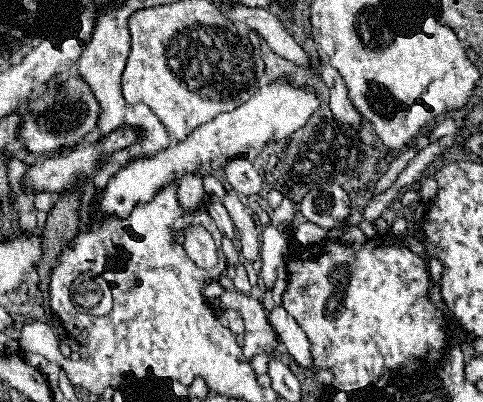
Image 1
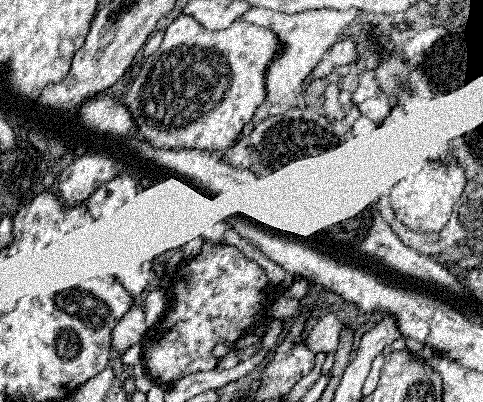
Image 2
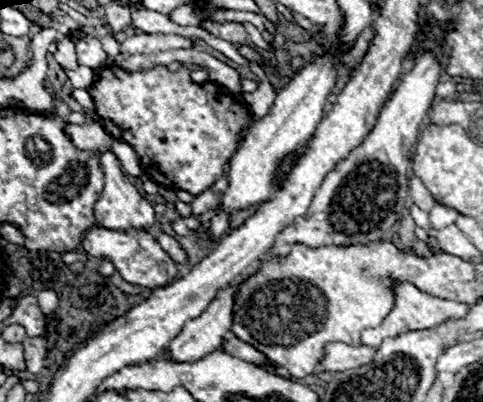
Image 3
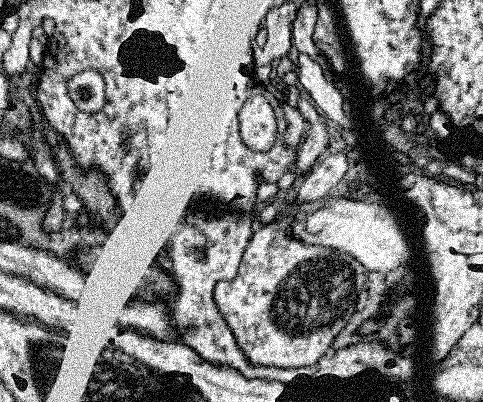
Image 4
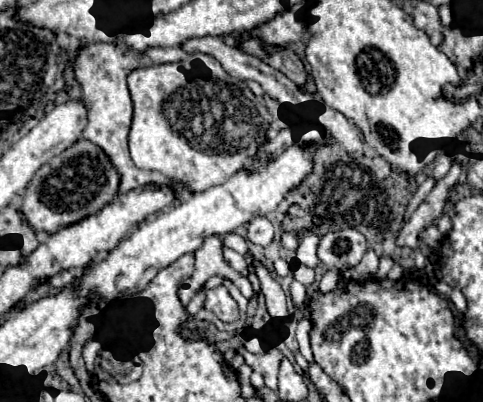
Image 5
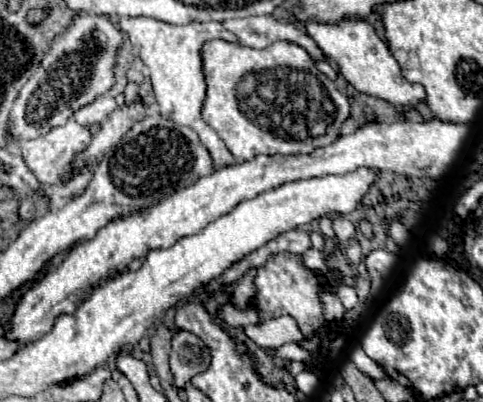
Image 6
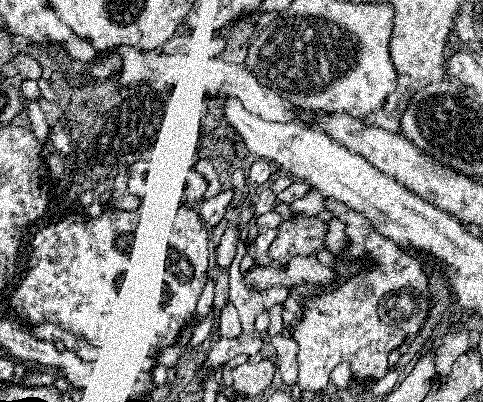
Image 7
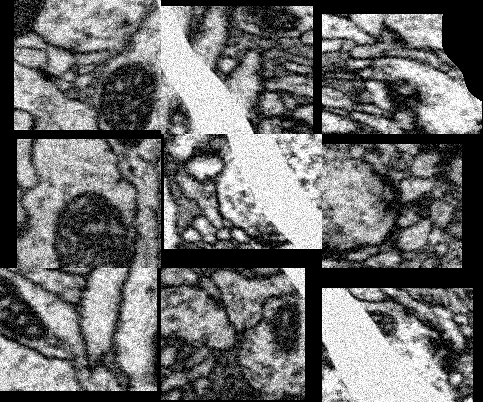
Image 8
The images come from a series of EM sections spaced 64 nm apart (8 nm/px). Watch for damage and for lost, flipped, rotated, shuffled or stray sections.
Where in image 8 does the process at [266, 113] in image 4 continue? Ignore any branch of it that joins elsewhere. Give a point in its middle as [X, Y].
[314, 161]

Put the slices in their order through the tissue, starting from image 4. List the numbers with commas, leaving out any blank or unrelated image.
4, 1, 5, 7, 6, 2, 3, 8

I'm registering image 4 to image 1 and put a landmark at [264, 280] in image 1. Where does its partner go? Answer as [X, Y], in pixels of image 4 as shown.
[303, 70]

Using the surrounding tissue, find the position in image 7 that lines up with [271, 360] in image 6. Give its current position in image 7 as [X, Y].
[323, 303]

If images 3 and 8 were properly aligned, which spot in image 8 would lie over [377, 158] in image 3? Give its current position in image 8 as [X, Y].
[152, 66]

